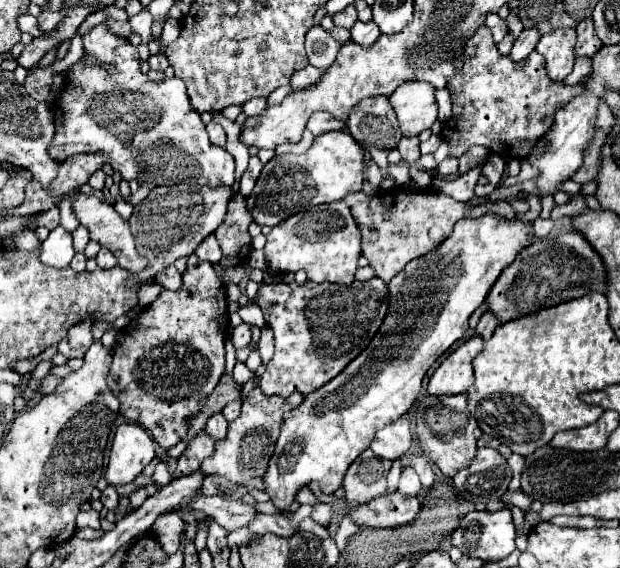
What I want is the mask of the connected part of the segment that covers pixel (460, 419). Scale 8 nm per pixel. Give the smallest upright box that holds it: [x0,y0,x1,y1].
[415,394,481,478]

